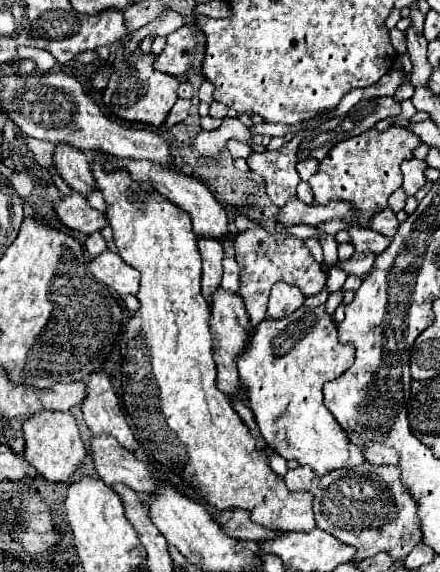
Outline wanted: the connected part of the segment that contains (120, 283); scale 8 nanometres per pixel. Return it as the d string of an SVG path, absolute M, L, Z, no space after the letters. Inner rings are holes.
M105 251L97 257L93 257L87 267L97 281L109 285L111 289L115 289L121 295L127 295L127 293L135 295L139 291L139 285L141 285L139 271L135 267L127 265L117 253Z

